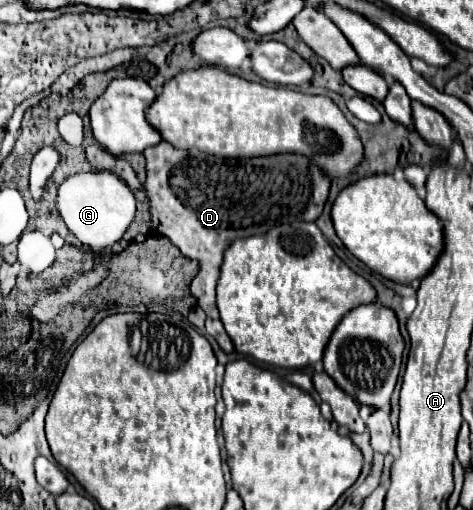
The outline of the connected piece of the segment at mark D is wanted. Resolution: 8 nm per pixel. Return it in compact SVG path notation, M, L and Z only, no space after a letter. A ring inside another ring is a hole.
M159 142L143 152L147 160L147 178L145 184L135 184L135 190L145 190L149 198L149 214L151 214L151 230L171 240L173 246L181 250L183 256L199 262L199 274L193 278L189 290L197 298L197 306L211 318L219 318L215 306L215 290L201 290L201 288L215 288L219 266L223 258L223 250L235 238L263 234L277 224L287 222L315 222L323 212L327 194L329 194L329 176L321 172L321 168L303 154L273 154L273 156L259 156L259 158L219 158L205 154L201 150L177 150L167 142Z

